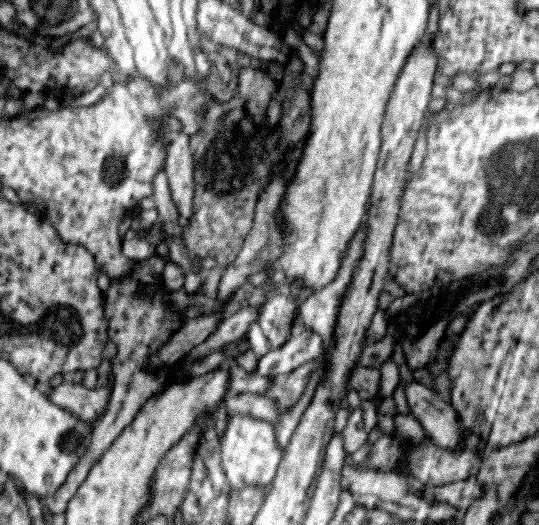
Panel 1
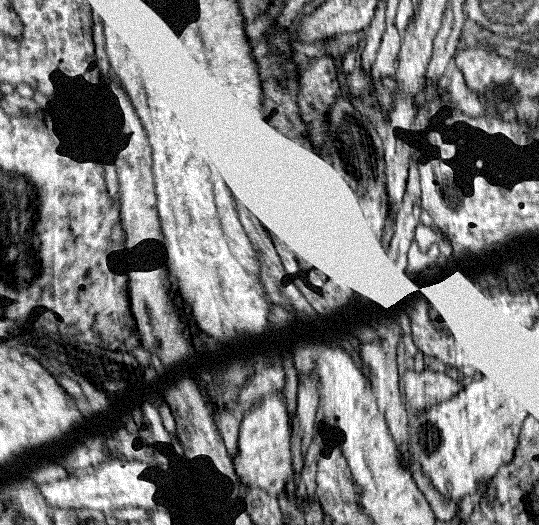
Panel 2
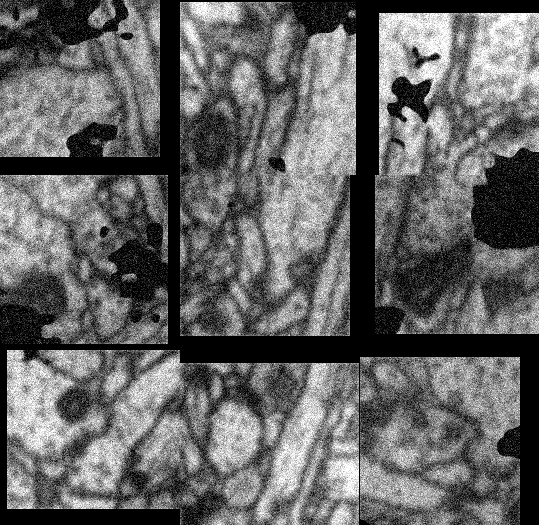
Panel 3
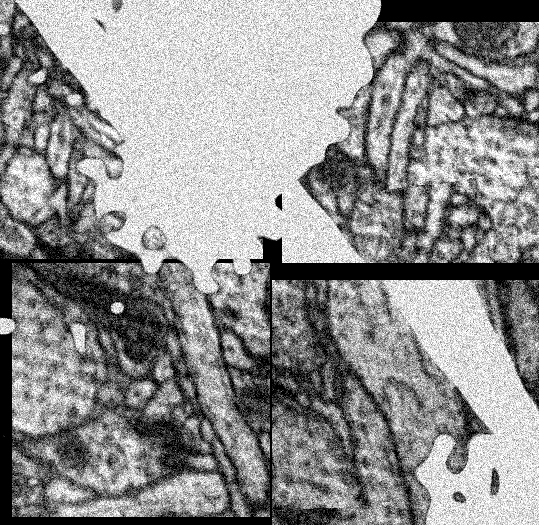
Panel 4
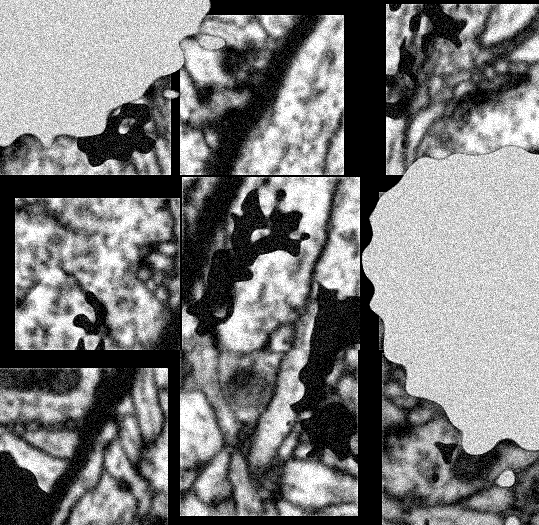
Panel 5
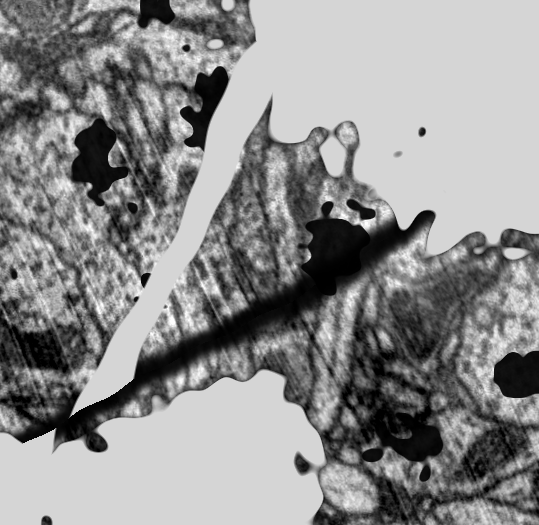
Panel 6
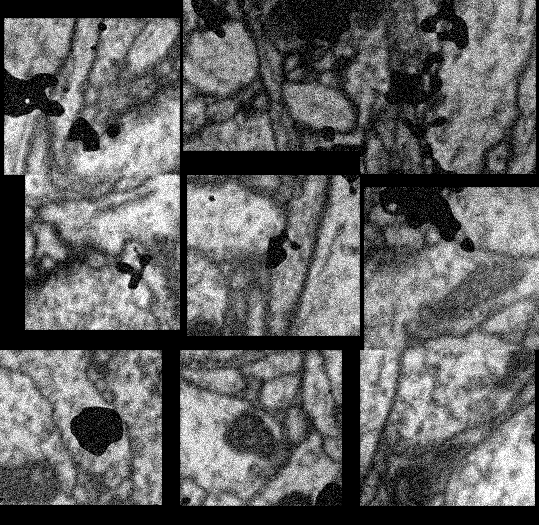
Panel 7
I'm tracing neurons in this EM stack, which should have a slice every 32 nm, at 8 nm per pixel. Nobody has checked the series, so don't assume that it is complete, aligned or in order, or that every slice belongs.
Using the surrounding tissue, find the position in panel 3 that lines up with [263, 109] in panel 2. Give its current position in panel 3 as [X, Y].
[298, 102]

